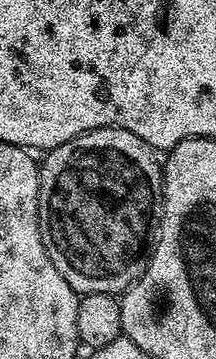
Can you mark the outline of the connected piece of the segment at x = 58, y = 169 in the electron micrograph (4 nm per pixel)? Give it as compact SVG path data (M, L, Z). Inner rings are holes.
M105 126L84 132L68 144L60 144L56 149L49 151L41 159L38 168L38 223L40 224L40 236L44 240L44 248L60 276L68 280L68 284L79 296L83 294L113 294L121 295L127 286L131 286L144 272L144 268L150 263L150 251L154 249L156 227L160 221L160 203L162 201L162 167L159 155L140 136L132 136L124 128Z

